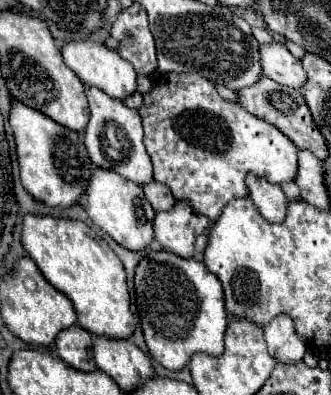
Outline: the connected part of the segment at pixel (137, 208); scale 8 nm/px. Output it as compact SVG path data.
M94 168L86 194L84 194L84 200L86 200L86 210L88 210L90 220L96 226L100 226L106 234L110 234L120 246L140 252L152 244L156 210L148 204L148 200L144 200L142 186L138 186L130 180L124 180L118 172Z

